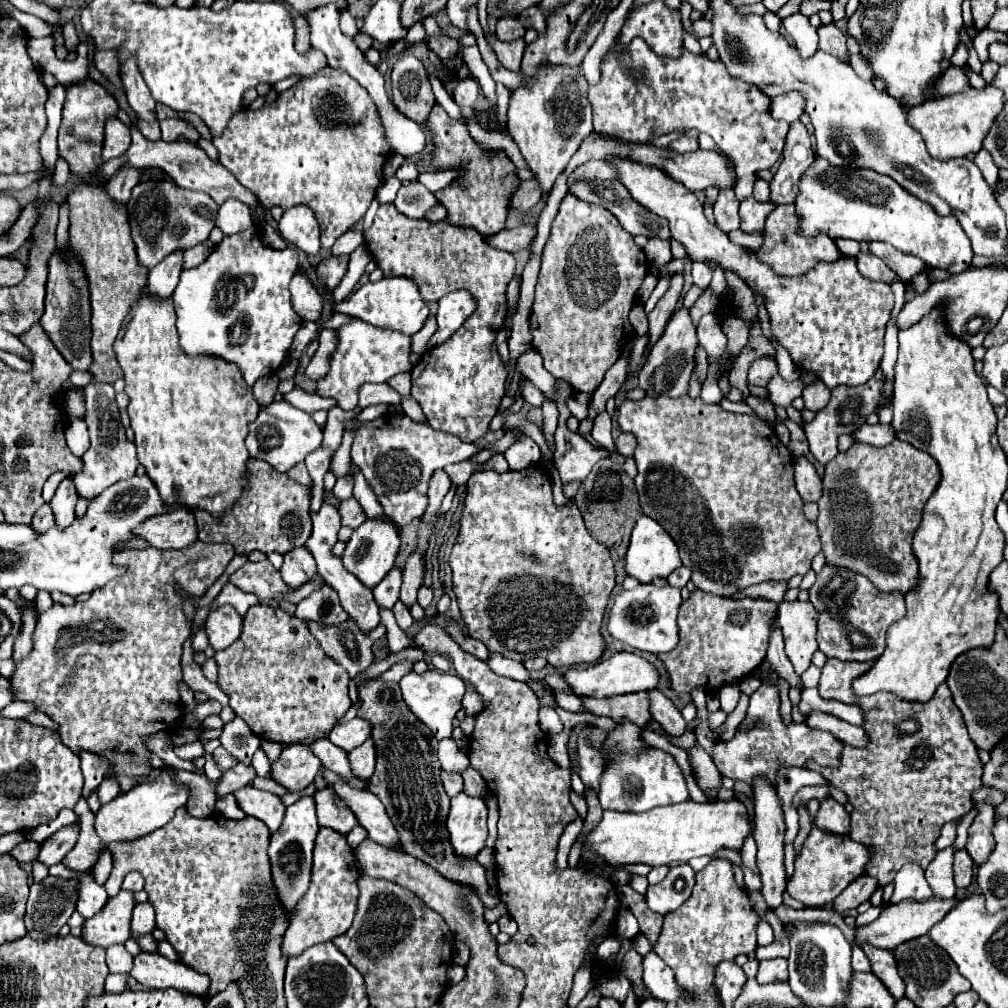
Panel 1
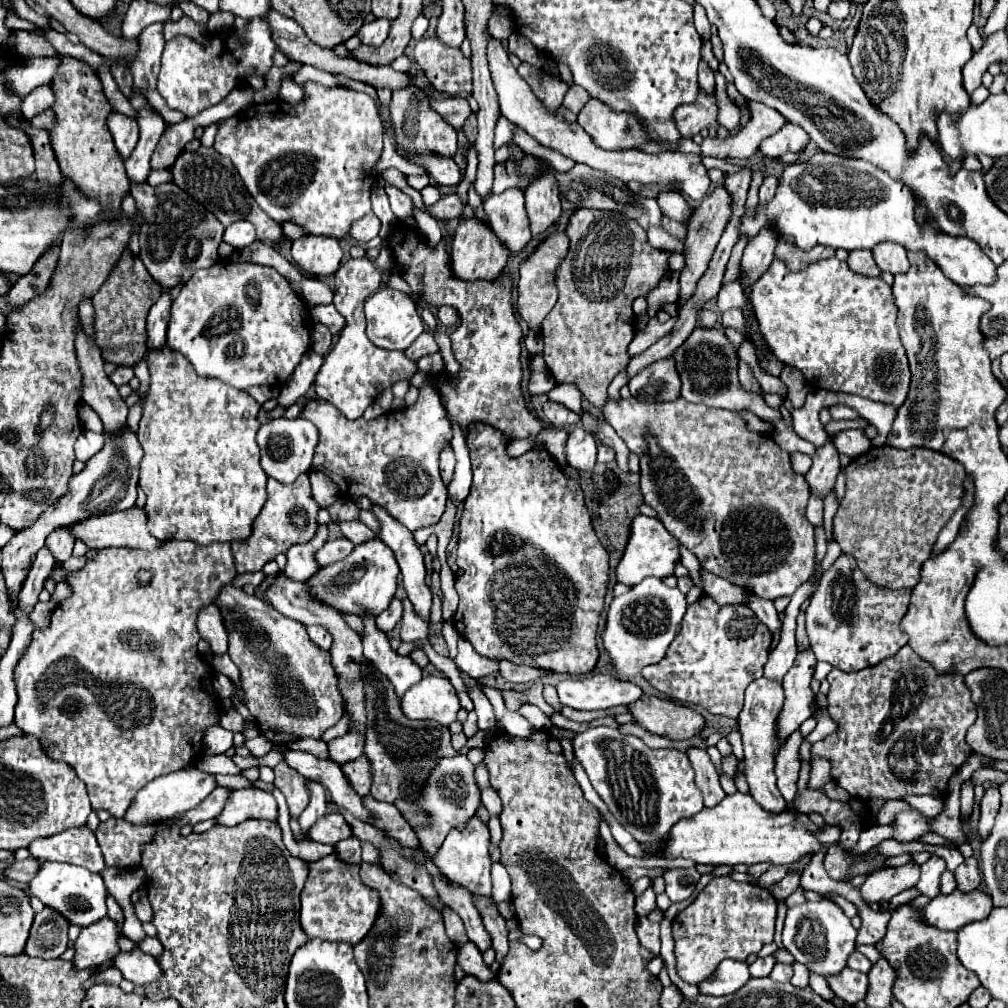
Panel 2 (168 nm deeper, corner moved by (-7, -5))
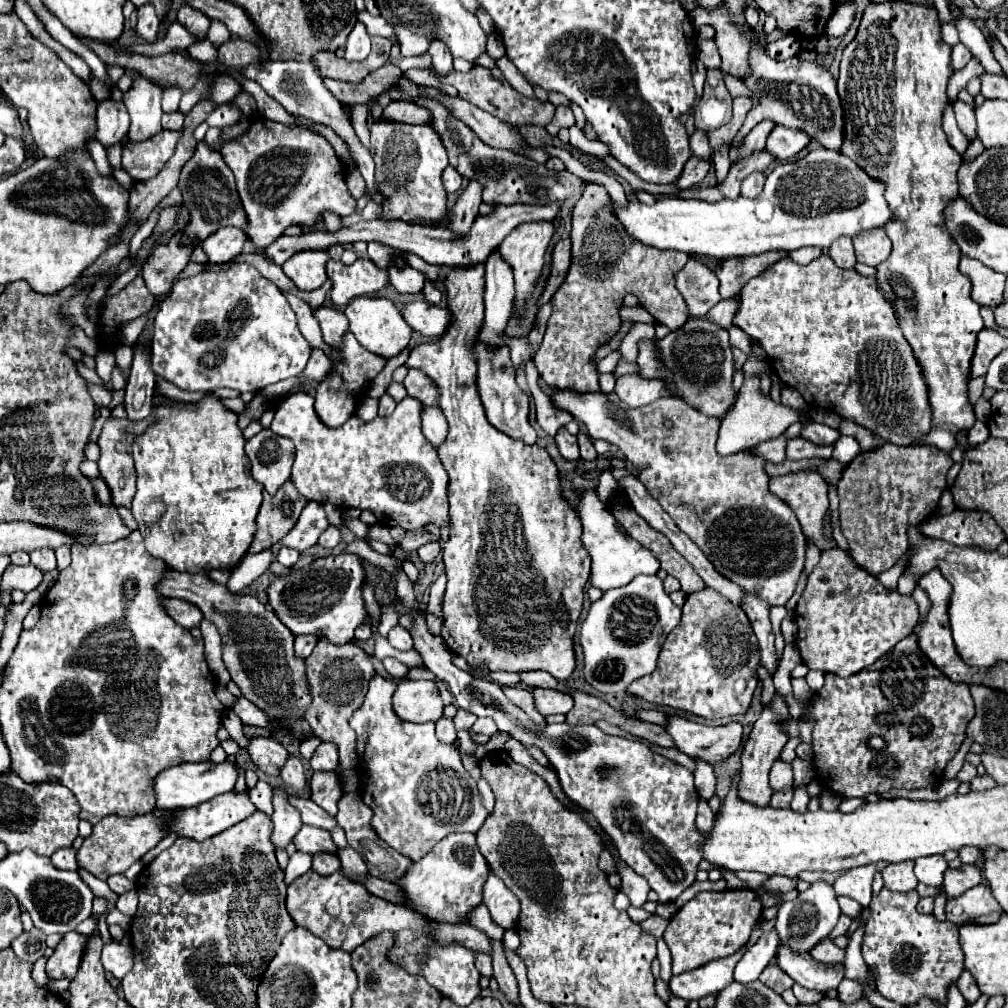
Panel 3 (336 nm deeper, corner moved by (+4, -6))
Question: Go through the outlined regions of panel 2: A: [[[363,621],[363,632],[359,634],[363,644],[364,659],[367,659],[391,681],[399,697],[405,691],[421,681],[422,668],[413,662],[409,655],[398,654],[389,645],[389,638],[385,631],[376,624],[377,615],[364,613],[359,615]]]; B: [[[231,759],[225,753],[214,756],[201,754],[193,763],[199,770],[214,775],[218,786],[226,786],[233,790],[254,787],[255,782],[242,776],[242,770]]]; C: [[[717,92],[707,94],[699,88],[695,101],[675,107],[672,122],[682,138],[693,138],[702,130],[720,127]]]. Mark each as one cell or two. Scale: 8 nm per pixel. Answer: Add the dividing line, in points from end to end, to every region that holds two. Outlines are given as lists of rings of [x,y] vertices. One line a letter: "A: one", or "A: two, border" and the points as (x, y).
A: one
B: two, border (213, 774), (227, 774), (241, 775)
C: one

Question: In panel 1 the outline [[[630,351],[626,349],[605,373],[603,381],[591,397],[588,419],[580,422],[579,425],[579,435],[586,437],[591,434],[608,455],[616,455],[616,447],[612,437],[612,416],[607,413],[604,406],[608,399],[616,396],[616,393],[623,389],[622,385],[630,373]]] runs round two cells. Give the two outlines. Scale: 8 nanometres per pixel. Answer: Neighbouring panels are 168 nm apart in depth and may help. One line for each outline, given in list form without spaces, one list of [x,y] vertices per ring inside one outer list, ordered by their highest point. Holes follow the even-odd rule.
[[[626,349],[623,352],[621,357],[605,373],[603,381],[600,382],[600,386],[597,386],[589,404],[588,419],[580,422],[579,435],[584,437],[590,435],[590,432],[593,430],[593,425],[595,425],[594,421],[596,416],[605,411],[604,406],[607,400],[616,396],[616,393],[623,389],[622,385],[624,385],[628,373],[630,373],[630,351],[630,349]]]
[[[605,410],[596,416],[594,424],[593,430],[590,432],[593,439],[608,452],[608,455],[616,455],[616,447],[614,447],[612,437],[612,416]]]

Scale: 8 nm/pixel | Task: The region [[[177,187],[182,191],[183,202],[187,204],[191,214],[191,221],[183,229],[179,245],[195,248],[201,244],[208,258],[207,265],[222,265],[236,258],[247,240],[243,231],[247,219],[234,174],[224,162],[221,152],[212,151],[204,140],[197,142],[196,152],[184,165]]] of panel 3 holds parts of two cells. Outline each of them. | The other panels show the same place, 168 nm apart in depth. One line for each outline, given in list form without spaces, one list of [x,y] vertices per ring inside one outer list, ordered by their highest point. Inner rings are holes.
[[[204,140],[197,142],[196,152],[184,165],[177,187],[182,191],[183,202],[187,204],[191,214],[191,221],[181,234],[180,246],[195,248],[209,235],[224,227],[245,229],[247,219],[245,219],[244,208],[239,199],[234,174],[224,162],[221,152],[212,151]]]
[[[232,226],[221,228],[212,233],[201,244],[208,258],[207,265],[222,265],[230,259],[236,258],[241,253],[246,240],[244,231]]]

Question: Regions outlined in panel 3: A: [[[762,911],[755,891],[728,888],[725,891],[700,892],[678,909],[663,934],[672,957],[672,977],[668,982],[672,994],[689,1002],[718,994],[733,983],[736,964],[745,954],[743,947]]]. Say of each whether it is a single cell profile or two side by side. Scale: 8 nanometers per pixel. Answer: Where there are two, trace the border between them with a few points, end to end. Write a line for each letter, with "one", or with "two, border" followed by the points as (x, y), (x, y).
A: two, border (742, 949), (706, 962), (695, 969), (672, 974)

